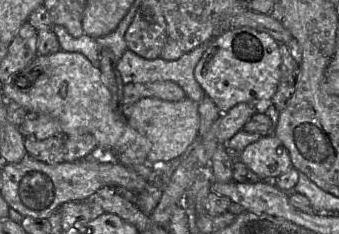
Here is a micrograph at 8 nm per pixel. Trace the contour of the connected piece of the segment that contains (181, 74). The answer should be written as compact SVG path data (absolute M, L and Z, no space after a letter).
M211 40L172 61L161 57L144 59L126 50L116 63L116 70L123 84L173 81L184 90L185 97L199 103L206 94L194 77L194 69Z

